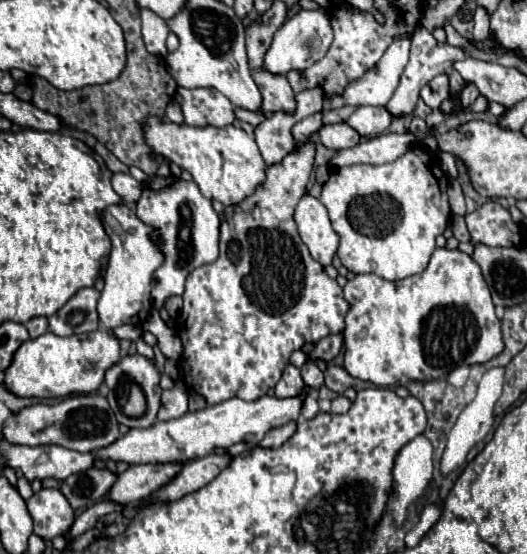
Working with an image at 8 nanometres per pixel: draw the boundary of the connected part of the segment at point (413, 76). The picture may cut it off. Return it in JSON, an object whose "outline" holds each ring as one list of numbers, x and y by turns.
{"outline":[[422,26,422,30,418,30,418,34,414,34,412,38,412,50,410,50,410,62,400,78,400,84,394,92,394,96,390,98,390,102,386,104,386,108,394,114,394,116,400,116,400,114,408,114,414,110,416,106,416,100,418,100,418,94,420,94,420,88,424,84,428,84,434,76,438,74,446,74,454,62,458,60,464,60,466,54,464,50,456,48,456,46,450,46,450,44,442,44,442,42,436,42,436,38]]}

